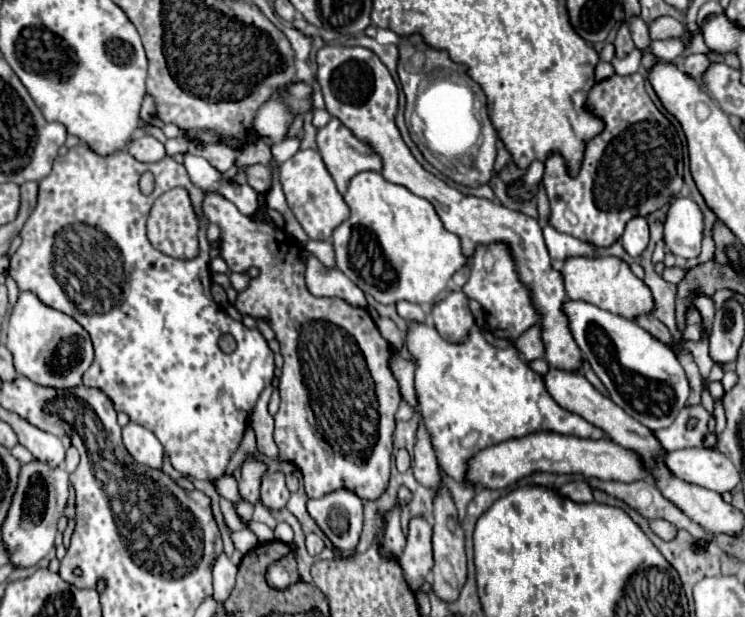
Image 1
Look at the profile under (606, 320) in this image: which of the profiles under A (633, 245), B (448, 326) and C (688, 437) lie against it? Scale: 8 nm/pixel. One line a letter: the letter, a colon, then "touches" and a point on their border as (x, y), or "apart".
A: apart
B: apart
C: touches (672, 422)

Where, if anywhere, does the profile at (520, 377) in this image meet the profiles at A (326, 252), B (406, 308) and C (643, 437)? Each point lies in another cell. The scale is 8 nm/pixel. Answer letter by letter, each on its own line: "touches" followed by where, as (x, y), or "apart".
A: apart
B: touches (417, 322)
C: touches (570, 410)

